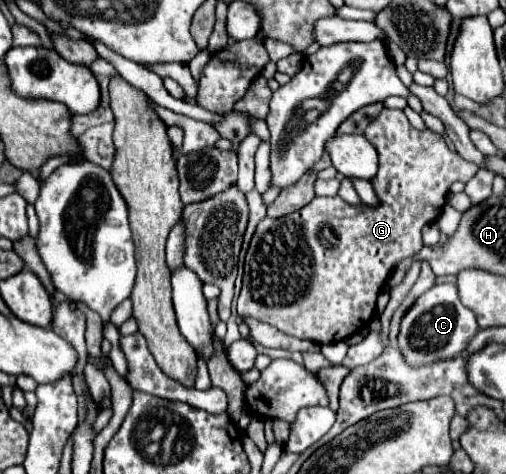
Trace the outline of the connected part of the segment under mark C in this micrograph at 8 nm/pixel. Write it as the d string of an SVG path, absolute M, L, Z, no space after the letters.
M435 284L431 290L427 290L423 296L417 298L417 302L411 306L411 310L403 316L401 332L399 332L399 348L403 350L403 356L409 364L421 366L431 364L443 358L455 358L465 348L467 342L477 334L477 318L471 310L467 310L457 294L455 284Z

